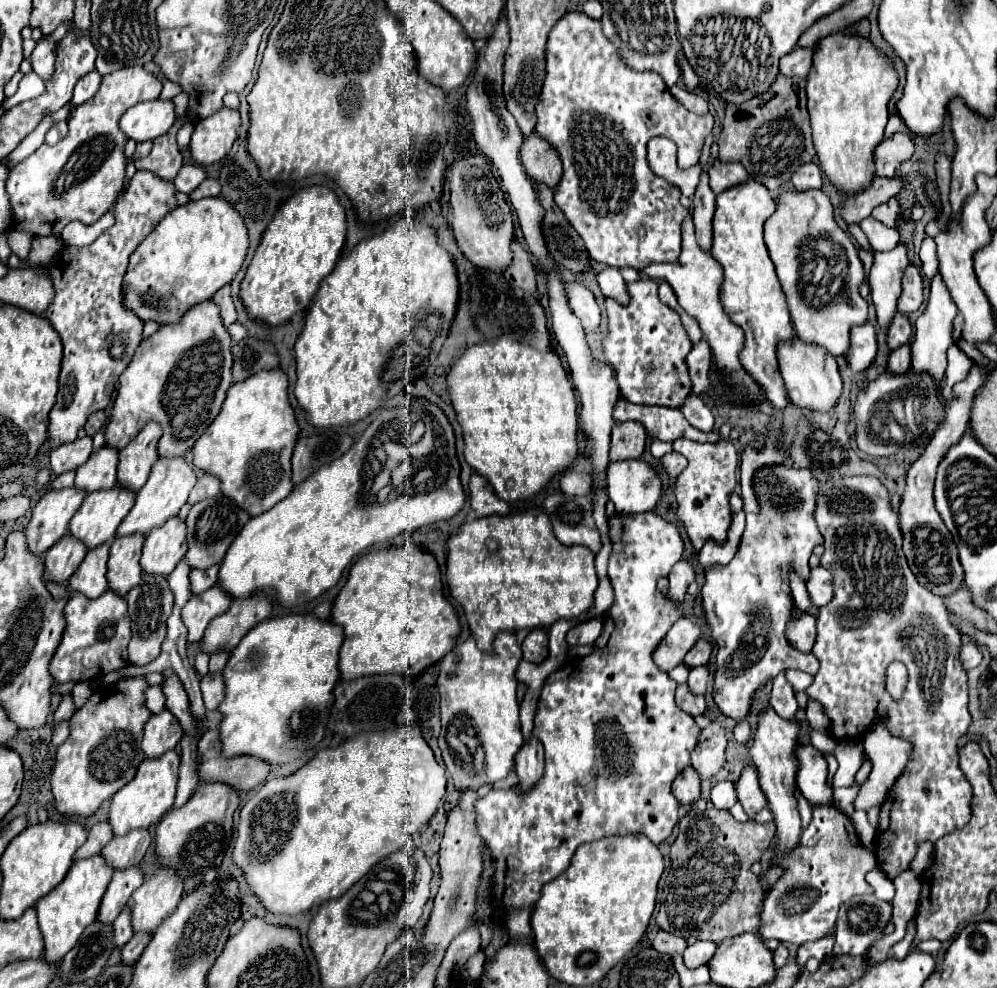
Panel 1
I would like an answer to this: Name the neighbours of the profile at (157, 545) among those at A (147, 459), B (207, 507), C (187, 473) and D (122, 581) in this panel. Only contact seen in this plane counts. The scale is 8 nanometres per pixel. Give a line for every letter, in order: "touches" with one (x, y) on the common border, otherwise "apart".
A: apart
B: touches (186, 540)
C: touches (160, 525)
D: touches (141, 554)

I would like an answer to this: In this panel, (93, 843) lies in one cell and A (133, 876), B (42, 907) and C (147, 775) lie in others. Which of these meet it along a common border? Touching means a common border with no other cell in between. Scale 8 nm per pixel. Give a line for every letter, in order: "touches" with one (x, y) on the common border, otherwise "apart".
A: apart
B: touches (86, 857)
C: touches (111, 827)

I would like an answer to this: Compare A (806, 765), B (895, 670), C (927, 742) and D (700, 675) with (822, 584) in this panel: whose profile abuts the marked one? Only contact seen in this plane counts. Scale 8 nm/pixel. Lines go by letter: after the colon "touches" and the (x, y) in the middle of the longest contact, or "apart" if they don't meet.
A: apart
B: apart
C: touches (832, 584)
D: apart

